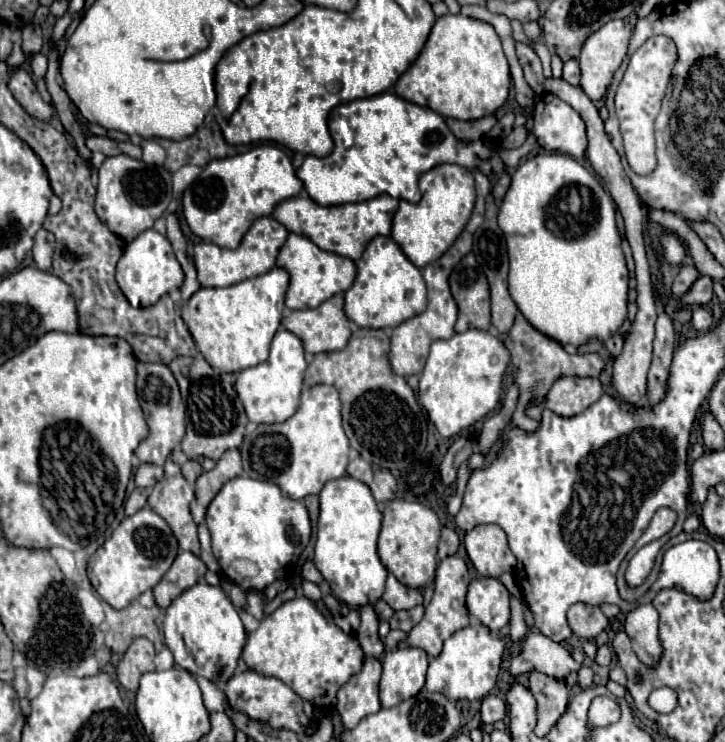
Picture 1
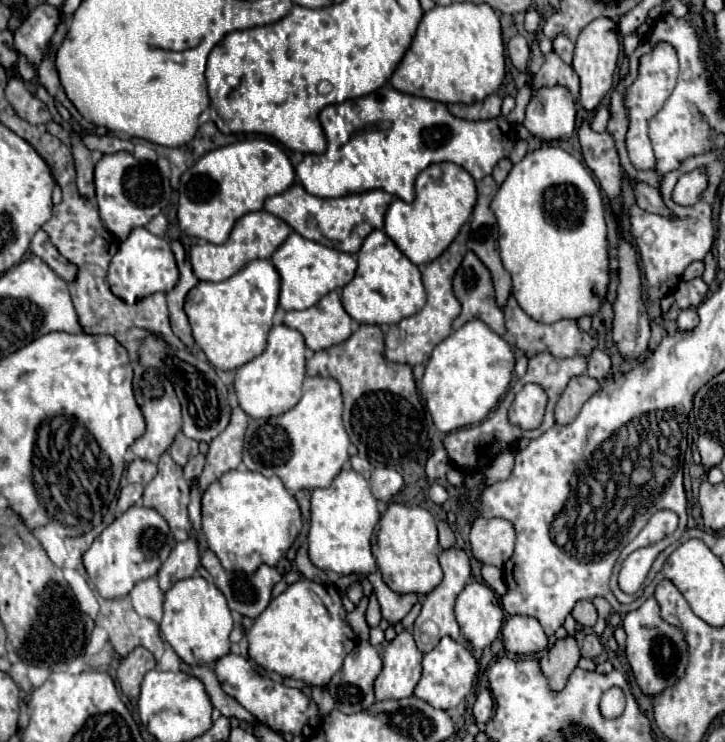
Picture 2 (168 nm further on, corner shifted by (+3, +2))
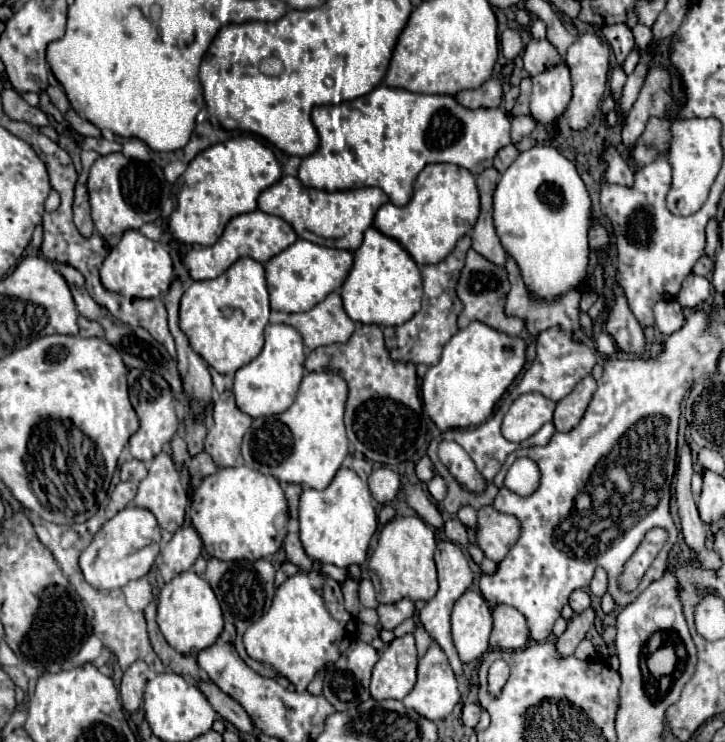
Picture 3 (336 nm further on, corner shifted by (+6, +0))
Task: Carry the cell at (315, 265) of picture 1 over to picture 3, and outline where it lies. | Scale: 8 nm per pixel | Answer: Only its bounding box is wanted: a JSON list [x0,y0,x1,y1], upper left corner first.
[264,239,352,313]

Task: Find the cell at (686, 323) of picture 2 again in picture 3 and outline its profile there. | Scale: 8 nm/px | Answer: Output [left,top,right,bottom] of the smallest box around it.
[654,301,684,335]

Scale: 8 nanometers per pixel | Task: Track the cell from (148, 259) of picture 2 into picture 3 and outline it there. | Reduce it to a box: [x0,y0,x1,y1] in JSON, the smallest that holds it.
[100,231,172,299]

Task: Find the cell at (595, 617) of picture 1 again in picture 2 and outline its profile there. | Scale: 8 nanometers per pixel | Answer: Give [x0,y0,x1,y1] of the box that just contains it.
[573,601,597,627]

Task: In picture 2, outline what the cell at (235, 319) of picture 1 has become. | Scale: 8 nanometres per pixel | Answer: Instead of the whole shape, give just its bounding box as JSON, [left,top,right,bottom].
[185,259,279,369]

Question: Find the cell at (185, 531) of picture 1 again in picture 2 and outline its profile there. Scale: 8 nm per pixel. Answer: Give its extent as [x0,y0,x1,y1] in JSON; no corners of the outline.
[143,453,191,541]

